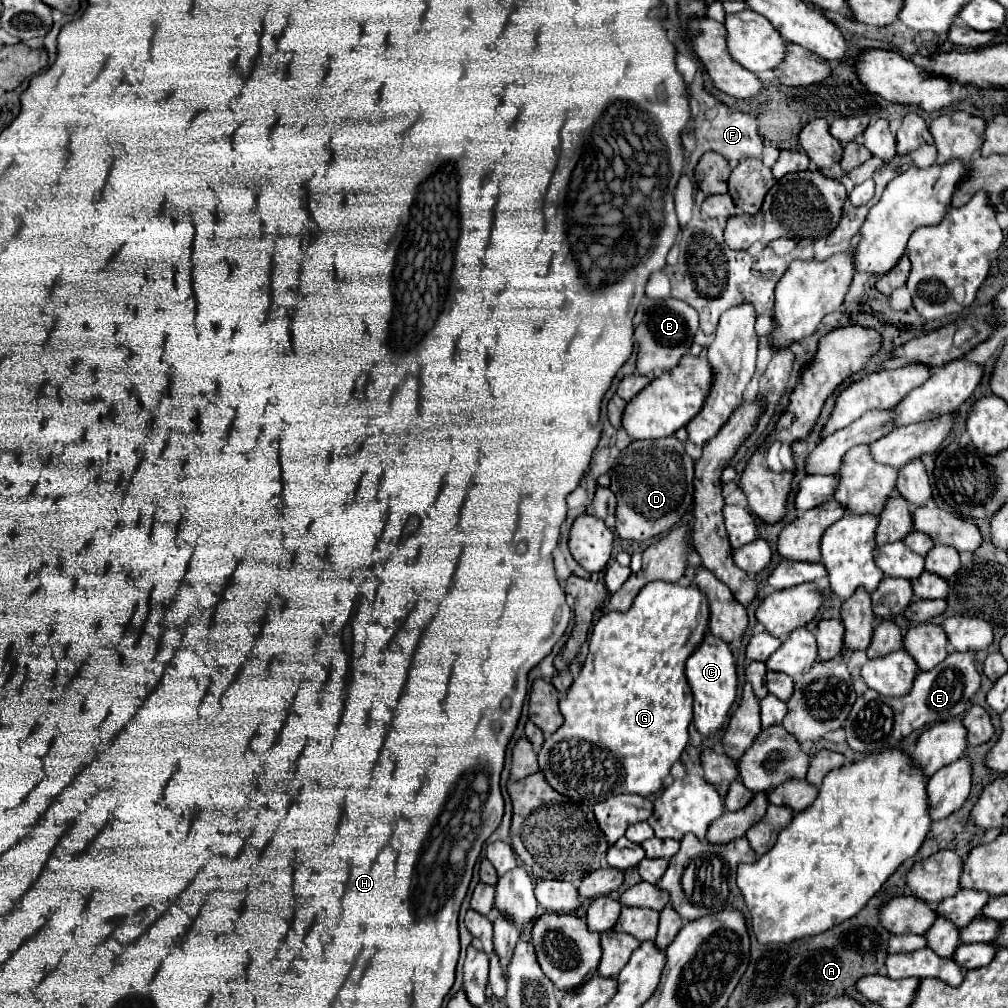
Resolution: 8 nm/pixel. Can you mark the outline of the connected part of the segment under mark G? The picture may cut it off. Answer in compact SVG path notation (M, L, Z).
M656 581L648 583L638 593L626 613L610 611L600 617L592 631L586 661L558 703L564 725L546 737L538 753L540 771L554 791L576 803L596 805L600 799L622 793L650 797L662 787L670 767L680 759L680 753L688 745L692 691L684 677L684 663L704 637L708 613L708 601L698 587Z

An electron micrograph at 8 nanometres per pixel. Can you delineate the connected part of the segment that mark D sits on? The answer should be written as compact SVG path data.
M674 435L666 439L652 439L652 441L632 441L624 451L620 451L616 459L616 467L610 471L610 489L616 493L618 507L616 507L616 533L622 539L632 541L646 541L662 531L670 531L690 509L692 505L692 477L694 477L694 461L686 455L686 447Z

